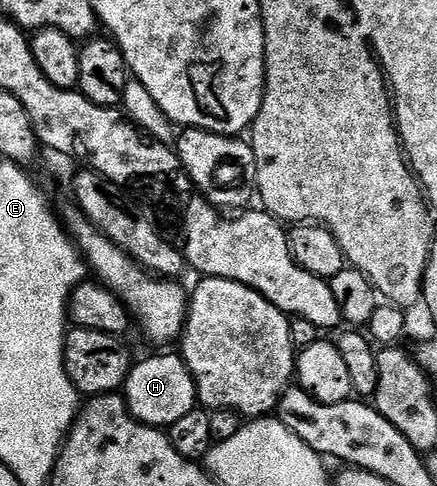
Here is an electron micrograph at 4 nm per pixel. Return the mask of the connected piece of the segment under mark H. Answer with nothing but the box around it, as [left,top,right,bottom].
[122,353,198,428]

